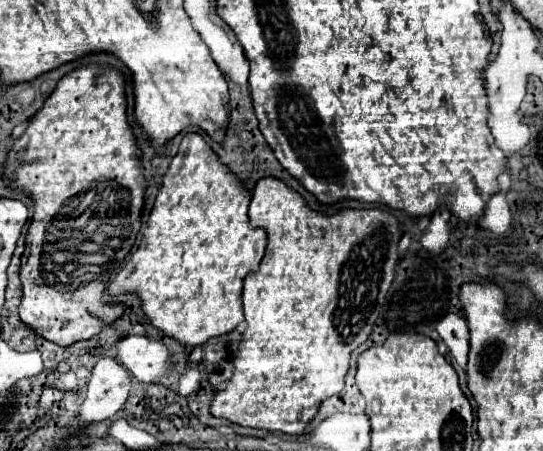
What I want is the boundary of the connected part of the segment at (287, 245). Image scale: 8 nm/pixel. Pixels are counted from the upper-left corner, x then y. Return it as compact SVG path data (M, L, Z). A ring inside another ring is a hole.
M267 177L263 181L257 183L251 205L249 205L249 221L251 227L255 229L263 229L267 233L267 247L265 247L265 257L261 261L261 267L257 273L251 273L245 279L245 287L243 287L243 313L245 313L245 321L247 321L247 329L243 331L237 355L235 355L235 371L233 377L225 383L225 387L215 395L213 403L211 403L211 415L213 417L223 417L229 419L231 423L243 425L243 427L257 427L257 429L267 429L267 431L283 431L289 435L301 435L305 431L305 427L309 425L309 421L317 415L319 405L331 397L343 391L345 387L345 375L349 369L349 359L355 347L359 347L361 343L367 341L375 319L381 313L381 307L385 303L385 295L391 287L391 281L395 277L395 265L397 265L397 243L401 239L401 231L399 231L399 223L393 215L365 215L363 209L343 209L337 215L323 215L317 211L311 211L303 197L297 195L293 189L289 189L283 181Z

